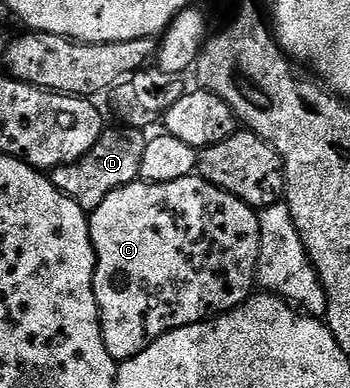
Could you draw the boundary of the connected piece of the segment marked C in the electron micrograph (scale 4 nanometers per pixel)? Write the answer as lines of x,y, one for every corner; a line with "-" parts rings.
195,174
176,178
176,182
164,182
163,184
135,182
120,190
112,190
112,194
108,194
108,198
104,198
104,202
100,202
100,206
96,206
96,210
89,213
88,219
94,247
94,293
98,303
98,315
102,322
102,337
108,354
112,354
115,362
130,360
148,346
152,346
156,338
172,330
199,324
202,320
211,320
213,316
221,316
223,312
230,312
236,306
249,300
255,291
258,259
260,258
258,212
248,207
240,198
228,194
222,188
217,188
211,180
206,180
203,176

